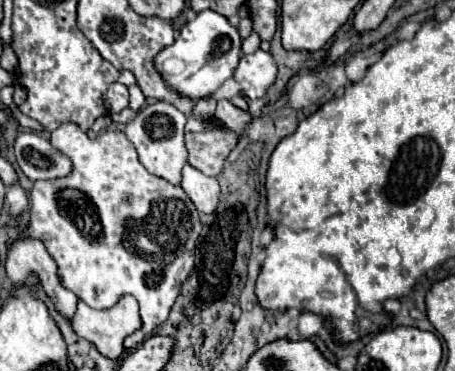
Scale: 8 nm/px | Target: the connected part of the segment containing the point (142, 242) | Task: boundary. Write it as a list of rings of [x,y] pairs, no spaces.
[[[63,123],[61,127],[57,127],[53,133],[51,133],[51,145],[57,147],[63,155],[67,155],[71,161],[73,161],[73,175],[65,177],[65,179],[55,179],[55,181],[37,181],[31,189],[31,219],[25,227],[25,231],[19,235],[19,239],[27,239],[27,237],[33,237],[33,239],[39,239],[43,241],[45,249],[49,251],[49,255],[53,257],[53,261],[57,263],[57,275],[61,279],[61,285],[65,289],[71,289],[81,301],[85,301],[89,307],[95,307],[95,309],[107,309],[107,307],[113,307],[113,303],[121,297],[121,295],[133,295],[137,301],[139,301],[139,311],[141,311],[141,329],[137,329],[135,333],[131,333],[127,339],[125,339],[125,349],[133,349],[141,343],[141,339],[147,339],[153,329],[163,323],[167,317],[169,317],[169,311],[171,311],[171,305],[175,303],[179,291],[181,291],[181,285],[183,281],[187,279],[187,275],[191,273],[193,269],[193,255],[195,255],[195,245],[197,245],[197,237],[201,233],[201,223],[199,223],[199,213],[197,209],[193,207],[191,199],[185,195],[185,191],[181,187],[173,187],[171,183],[167,183],[165,179],[161,177],[155,177],[151,175],[137,159],[137,151],[133,147],[133,143],[125,137],[123,131],[101,131],[97,135],[97,139],[89,139],[75,123]]]

